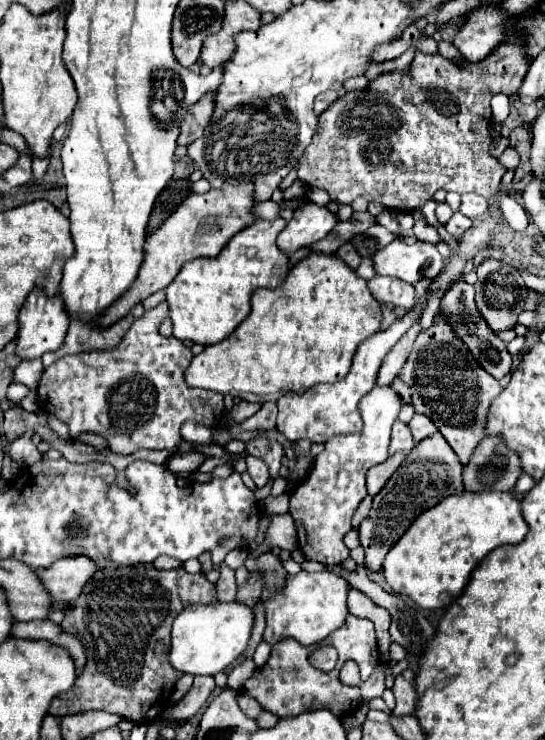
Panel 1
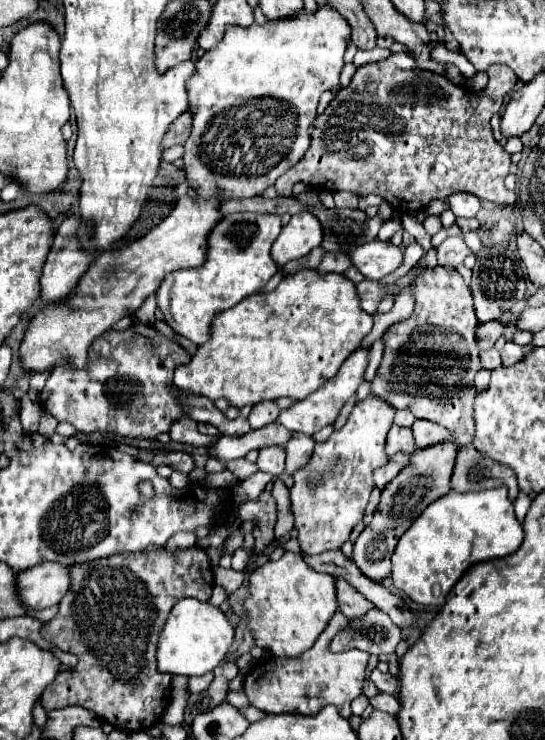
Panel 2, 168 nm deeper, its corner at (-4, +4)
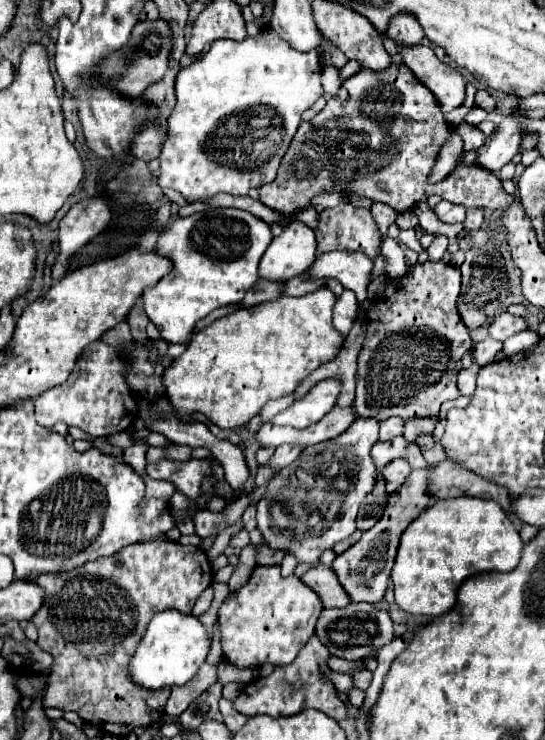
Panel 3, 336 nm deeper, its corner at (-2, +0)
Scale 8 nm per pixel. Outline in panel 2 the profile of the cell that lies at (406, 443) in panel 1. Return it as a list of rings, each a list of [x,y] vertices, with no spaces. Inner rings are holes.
[[[400,426],[390,428],[386,438],[386,454],[394,456],[396,452],[406,452],[406,454],[416,452],[416,444],[414,444],[410,428],[400,428]]]

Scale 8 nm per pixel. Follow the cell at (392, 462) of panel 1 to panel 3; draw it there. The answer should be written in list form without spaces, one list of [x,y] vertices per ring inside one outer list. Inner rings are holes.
[[[392,460],[384,470],[382,470],[382,474],[384,474],[384,480],[386,480],[386,490],[388,492],[394,492],[406,478],[408,478],[408,474],[412,472],[412,468],[408,466],[408,462],[404,462],[404,460]]]

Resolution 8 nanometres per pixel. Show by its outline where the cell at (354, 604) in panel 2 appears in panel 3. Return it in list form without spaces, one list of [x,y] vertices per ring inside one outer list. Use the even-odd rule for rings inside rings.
[[[324,564],[308,570],[302,576],[302,582],[306,586],[310,586],[312,590],[316,590],[324,608],[344,608],[352,602],[352,598],[348,598],[346,590],[340,586],[334,570],[324,566]]]

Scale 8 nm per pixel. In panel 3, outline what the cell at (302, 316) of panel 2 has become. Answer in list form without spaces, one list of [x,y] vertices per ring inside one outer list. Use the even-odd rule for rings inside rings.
[[[322,286],[304,296],[278,296],[276,300],[260,306],[240,308],[196,332],[186,352],[164,372],[166,396],[174,410],[182,418],[190,418],[194,412],[200,412],[218,428],[236,428],[246,426],[268,400],[294,394],[302,380],[316,368],[334,360],[346,342],[346,336],[332,326],[332,304],[336,304],[336,294]]]

